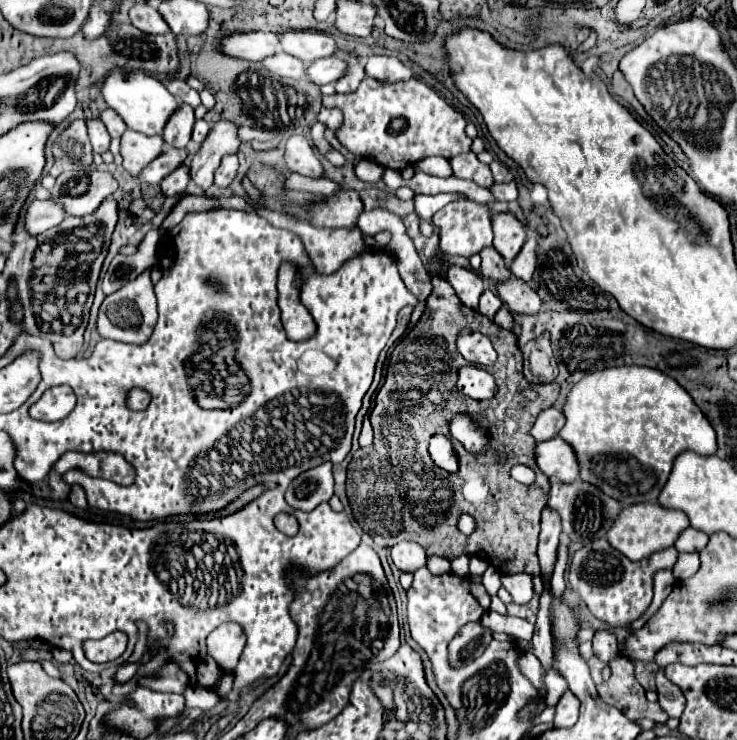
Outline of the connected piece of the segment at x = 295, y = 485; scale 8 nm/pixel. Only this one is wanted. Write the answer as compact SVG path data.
M329 462L299 474L285 492L287 504L303 512L311 512L321 502L327 502L331 496L333 496L333 474Z

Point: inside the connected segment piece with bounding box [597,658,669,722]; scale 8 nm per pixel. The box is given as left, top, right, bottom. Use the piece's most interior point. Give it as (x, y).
(622, 691)

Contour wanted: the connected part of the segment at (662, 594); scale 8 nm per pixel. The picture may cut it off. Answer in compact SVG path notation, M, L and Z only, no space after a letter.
M659 570L655 576L653 576L653 602L651 606L647 608L647 614L643 614L643 618L635 620L631 624L631 630L637 630L645 626L645 622L659 610L659 606L663 604L663 600L671 594L673 590L673 584L675 584L675 576L671 570Z

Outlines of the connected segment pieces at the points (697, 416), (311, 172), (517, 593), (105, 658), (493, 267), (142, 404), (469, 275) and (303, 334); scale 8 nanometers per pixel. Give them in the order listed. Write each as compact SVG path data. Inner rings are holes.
M613 366L587 374L567 394L563 404L565 426L559 436L575 450L579 462L579 478L597 486L603 494L615 498L623 506L649 502L657 504L657 496L663 490L673 460L685 450L693 450L701 456L715 454L715 432L693 398L663 372L647 366Z
M291 136L285 146L285 166L289 172L311 176L311 178L323 178L325 170L319 162L319 158L313 154L309 142L303 136Z
M525 572L501 576L501 584L503 584L503 588L513 596L513 602L515 602L515 604L527 604L527 602L533 598L531 576L525 574Z
M113 632L101 640L87 640L83 642L83 652L91 662L109 662L119 658L127 648L127 634Z
M493 246L481 250L479 256L481 256L481 260L483 260L483 264L481 264L483 276L491 278L493 282L499 282L499 280L505 280L505 278L511 276L511 272L507 270L507 264L505 264L503 256L499 256Z
M131 388L127 392L127 408L131 410L145 410L149 406L149 392L141 388Z
M451 266L447 270L447 278L449 278L449 284L455 288L459 300L469 308L477 308L479 296L485 290L483 280L475 272L465 270L461 266Z
M283 262L279 268L279 308L287 338L293 342L303 342L315 336L315 322L309 310L301 304L301 284L303 276L293 262Z

